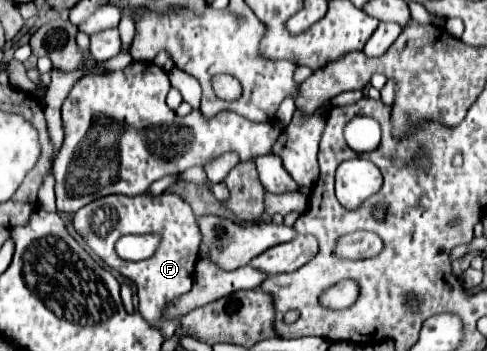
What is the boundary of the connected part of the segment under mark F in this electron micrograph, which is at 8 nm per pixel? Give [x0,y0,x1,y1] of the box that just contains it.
[74,193,202,333]

